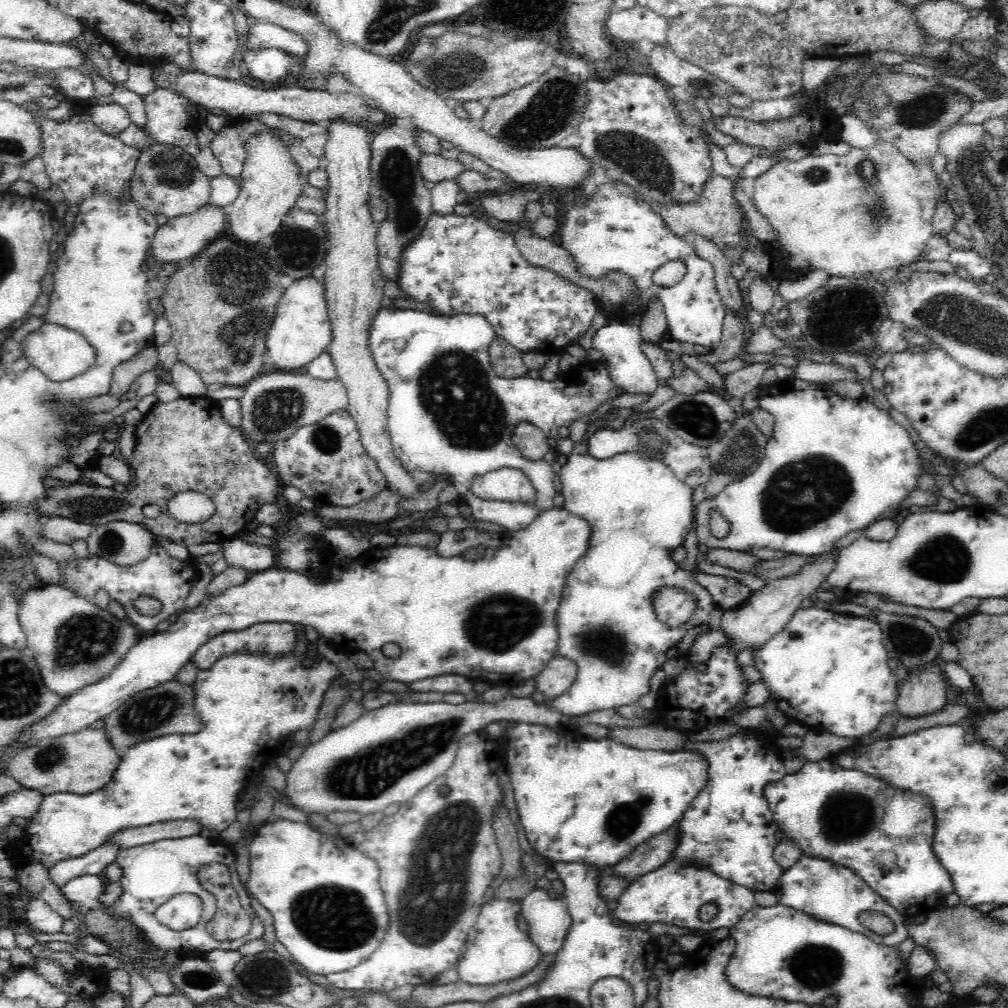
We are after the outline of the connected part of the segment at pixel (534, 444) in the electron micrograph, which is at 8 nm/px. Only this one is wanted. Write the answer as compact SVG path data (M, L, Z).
M520 422L514 430L513 442L527 460L541 460L550 451L547 436L528 422Z

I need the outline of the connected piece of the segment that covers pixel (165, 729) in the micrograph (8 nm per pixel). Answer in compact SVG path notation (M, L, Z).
M175 680L147 688L134 693L122 706L103 718L104 731L109 733L110 743L115 749L123 746L130 748L136 743L149 741L157 736L197 733L200 722L193 709L194 699L193 685L181 684Z

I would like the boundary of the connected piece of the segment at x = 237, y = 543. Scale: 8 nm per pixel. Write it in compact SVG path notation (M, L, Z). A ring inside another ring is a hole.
M238 537L225 539L221 543L220 552L223 553L223 558L225 558L228 567L242 567L250 574L275 567L276 553L274 553L272 545L250 545Z

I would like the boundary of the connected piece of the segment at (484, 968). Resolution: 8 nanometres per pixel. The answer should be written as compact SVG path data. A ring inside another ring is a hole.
M488 897L468 934L466 945L456 964L458 980L471 985L496 984L503 980L512 980L530 972L530 969L544 958L529 936L519 930L516 918L520 913L521 902L516 898L497 900Z

